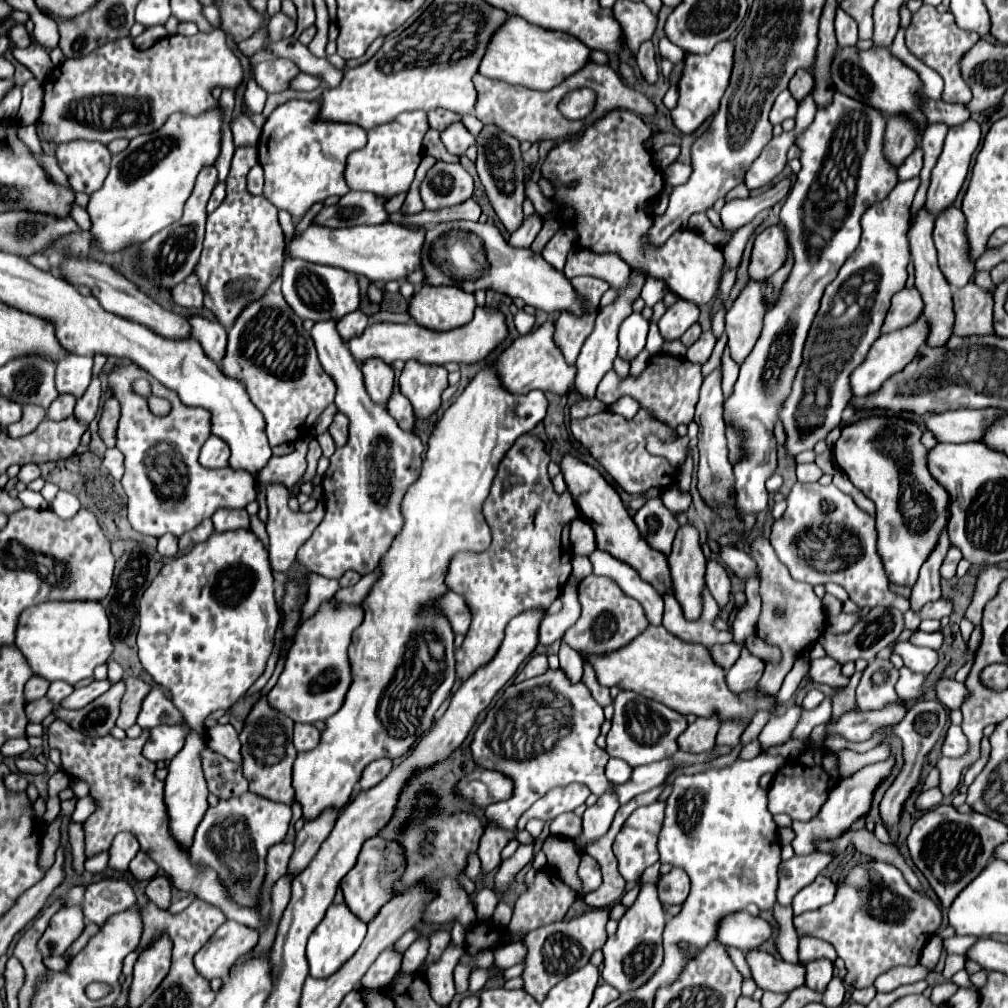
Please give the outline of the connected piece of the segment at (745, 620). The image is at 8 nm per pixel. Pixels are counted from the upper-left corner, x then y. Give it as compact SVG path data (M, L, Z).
M749 576L747 578L745 594L747 594L747 604L737 614L737 618L733 622L733 640L735 642L745 642L745 638L755 634L755 630L757 630L757 618L759 618L759 612L761 612L759 578L757 576Z

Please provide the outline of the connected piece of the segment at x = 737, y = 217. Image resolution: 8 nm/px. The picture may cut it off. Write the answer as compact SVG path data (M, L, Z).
M781 180L777 182L771 190L759 194L759 196L751 196L751 198L733 198L729 202L725 202L725 206L721 208L721 222L727 230L739 230L741 226L745 226L747 222L751 222L761 210L775 206L779 200L783 200L789 194L789 180Z

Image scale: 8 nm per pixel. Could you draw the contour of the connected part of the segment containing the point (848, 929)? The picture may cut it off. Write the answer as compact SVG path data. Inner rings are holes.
M869 860L865 864L855 864L849 874L837 884L837 892L831 904L821 906L813 912L805 912L799 916L793 916L793 926L797 930L797 936L813 936L829 942L837 956L845 962L847 976L845 982L853 988L867 988L873 984L873 980L887 972L893 966L915 966L919 962L921 950L925 942L937 932L941 924L941 910L933 900L929 900L923 894L917 894L903 878L903 874L879 860Z

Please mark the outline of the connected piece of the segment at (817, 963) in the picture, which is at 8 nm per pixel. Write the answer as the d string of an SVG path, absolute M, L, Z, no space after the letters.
M821 958L821 960L813 960L809 964L805 964L805 970L807 970L807 986L811 990L817 990L817 992L825 992L829 980L833 978L833 962Z

